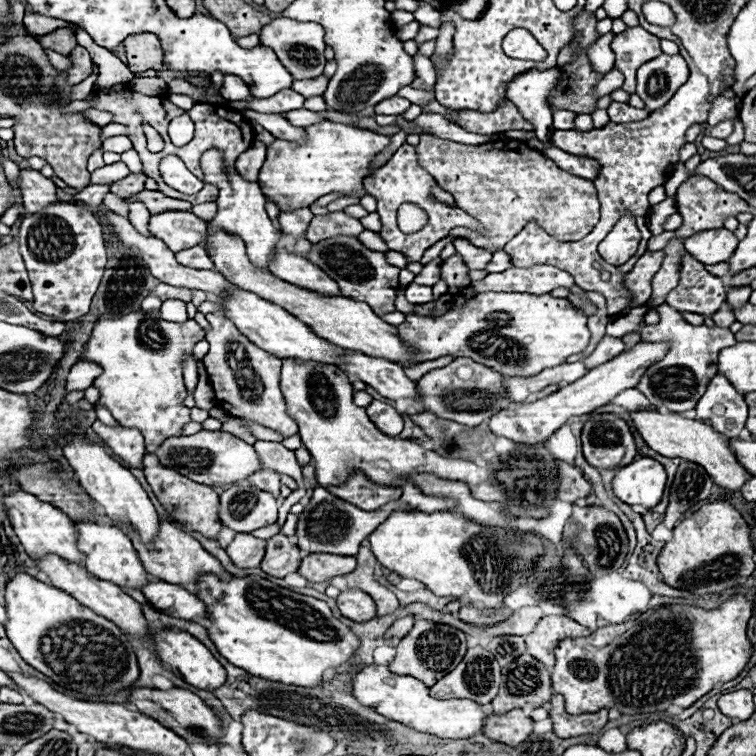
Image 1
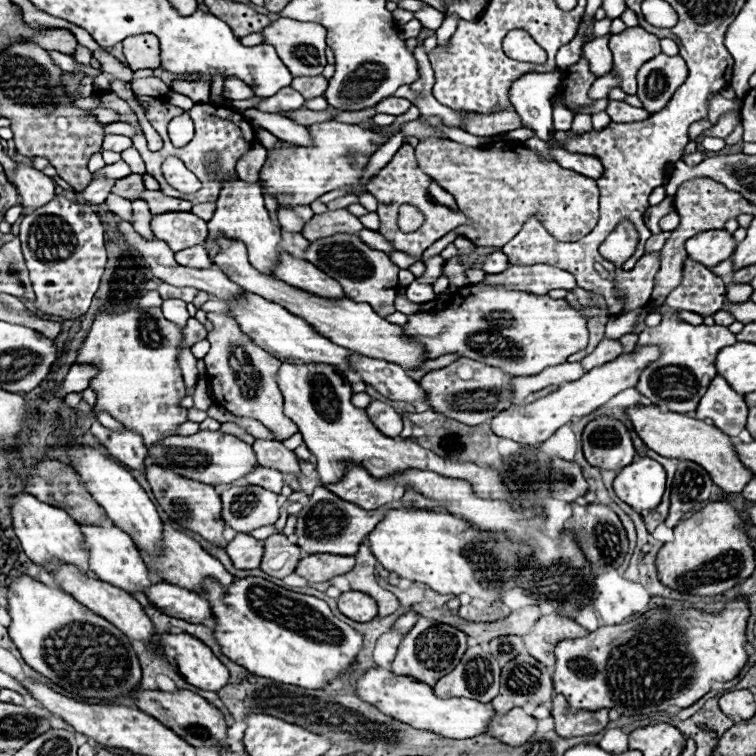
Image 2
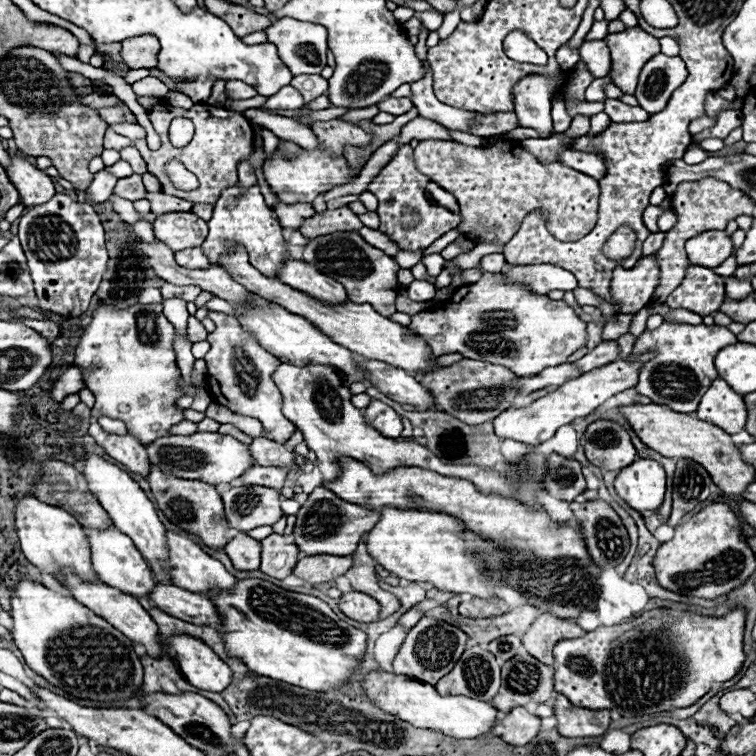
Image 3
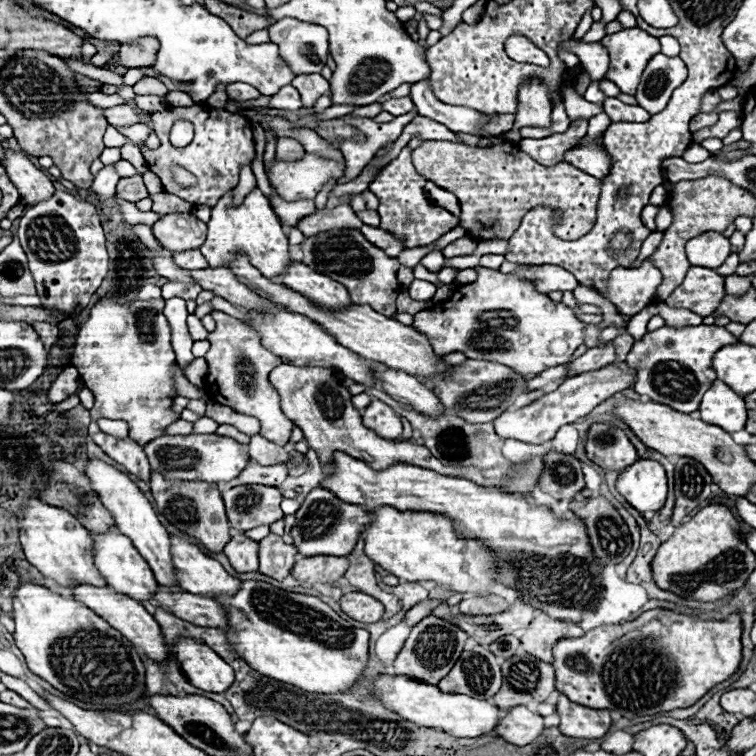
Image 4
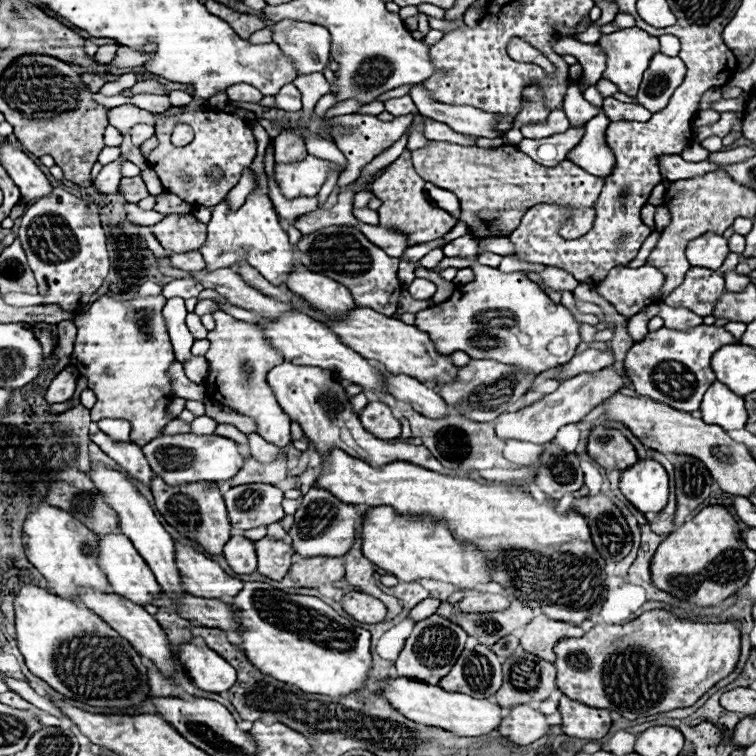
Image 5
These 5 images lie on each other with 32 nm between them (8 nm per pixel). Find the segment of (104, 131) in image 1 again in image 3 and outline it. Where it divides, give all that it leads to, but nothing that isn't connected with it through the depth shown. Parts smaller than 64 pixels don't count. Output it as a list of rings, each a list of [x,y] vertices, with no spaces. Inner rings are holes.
[[[116,124],[116,126],[112,126],[112,128],[114,128],[118,134],[130,138],[132,142],[134,142],[134,140],[140,140],[140,138],[146,138],[146,130],[144,130],[140,124]]]

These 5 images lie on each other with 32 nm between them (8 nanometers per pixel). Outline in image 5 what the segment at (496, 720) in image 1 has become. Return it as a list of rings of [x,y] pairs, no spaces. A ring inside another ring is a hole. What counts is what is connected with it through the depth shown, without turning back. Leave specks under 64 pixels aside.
[[[528,704],[514,706],[512,712],[498,726],[498,732],[510,742],[516,742],[518,746],[536,742],[548,730],[550,730],[550,724],[546,722],[546,714],[530,708]]]

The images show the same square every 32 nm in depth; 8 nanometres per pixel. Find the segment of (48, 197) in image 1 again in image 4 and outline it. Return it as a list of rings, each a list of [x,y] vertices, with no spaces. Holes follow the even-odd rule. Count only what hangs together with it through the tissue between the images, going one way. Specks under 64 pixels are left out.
[[[4,148],[2,164],[10,174],[10,180],[18,186],[20,198],[26,206],[32,206],[34,202],[42,202],[54,192],[50,178],[38,166],[34,166],[24,152]]]

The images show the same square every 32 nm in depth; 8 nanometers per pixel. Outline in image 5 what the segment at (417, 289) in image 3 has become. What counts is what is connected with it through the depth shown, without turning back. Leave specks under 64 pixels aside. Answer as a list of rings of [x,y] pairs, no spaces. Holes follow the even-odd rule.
[[[416,278],[416,280],[408,286],[408,292],[410,292],[410,296],[416,298],[416,300],[428,300],[428,298],[434,296],[436,284],[430,282],[430,280],[426,280],[426,278]]]

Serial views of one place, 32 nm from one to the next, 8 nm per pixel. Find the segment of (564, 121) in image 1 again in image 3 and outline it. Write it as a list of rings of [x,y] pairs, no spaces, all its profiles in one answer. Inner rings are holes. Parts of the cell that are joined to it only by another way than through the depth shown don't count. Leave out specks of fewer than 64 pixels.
[[[554,100],[554,102],[552,102],[552,122],[554,122],[552,132],[556,132],[556,134],[566,132],[566,130],[570,128],[572,118],[568,116],[568,112],[566,112],[562,100]]]

